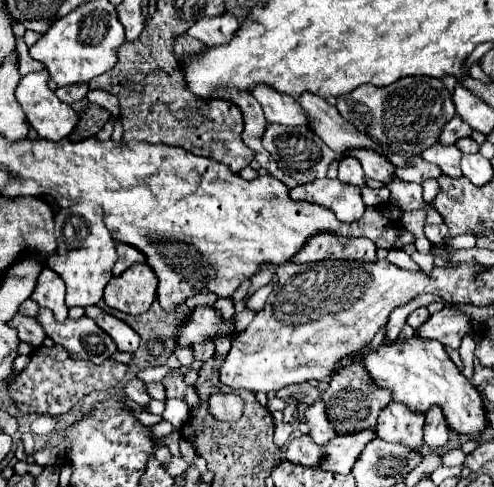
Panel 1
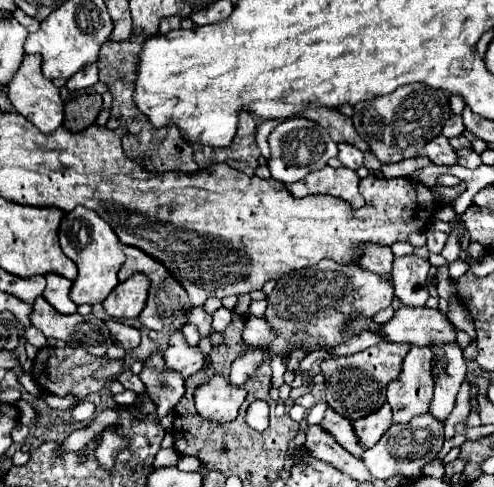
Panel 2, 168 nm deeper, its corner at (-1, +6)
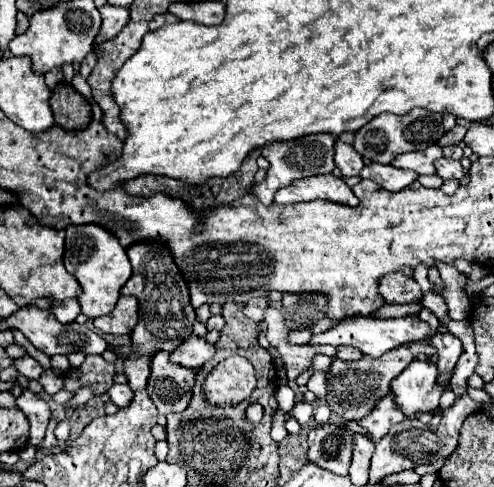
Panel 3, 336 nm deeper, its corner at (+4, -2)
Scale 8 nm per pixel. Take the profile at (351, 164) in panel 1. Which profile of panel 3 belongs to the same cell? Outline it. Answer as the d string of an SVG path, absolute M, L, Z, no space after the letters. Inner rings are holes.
M340 140L336 142L334 150L336 150L334 162L342 170L342 176L358 176L360 170L362 170L362 166L364 166L362 156L352 146L348 146L348 144L340 142Z

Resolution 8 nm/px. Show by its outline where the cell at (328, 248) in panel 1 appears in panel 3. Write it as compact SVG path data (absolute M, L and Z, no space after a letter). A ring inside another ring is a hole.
M402 272L382 276L378 290L388 304L410 304L422 296L422 290L416 280L404 276Z

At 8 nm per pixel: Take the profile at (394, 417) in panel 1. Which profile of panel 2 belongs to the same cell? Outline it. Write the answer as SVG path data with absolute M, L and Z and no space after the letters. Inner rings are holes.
M413 346L409 350L409 356L403 360L403 370L393 384L387 388L387 402L393 408L393 422L409 422L417 414L425 414L429 410L429 404L433 400L433 352L429 346Z

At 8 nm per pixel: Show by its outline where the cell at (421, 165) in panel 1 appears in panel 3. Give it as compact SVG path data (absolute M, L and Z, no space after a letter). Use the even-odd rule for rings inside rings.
M366 164L362 168L360 176L370 178L380 188L392 190L392 192L406 188L408 184L412 184L418 178L418 174L412 170L402 170L402 168L394 168L394 166L386 166L386 164Z

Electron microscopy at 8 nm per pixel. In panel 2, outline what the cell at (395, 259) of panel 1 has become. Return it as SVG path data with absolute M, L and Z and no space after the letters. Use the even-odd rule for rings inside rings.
M403 256L393 262L393 288L395 296L405 306L423 306L429 298L425 278L431 264L419 256Z

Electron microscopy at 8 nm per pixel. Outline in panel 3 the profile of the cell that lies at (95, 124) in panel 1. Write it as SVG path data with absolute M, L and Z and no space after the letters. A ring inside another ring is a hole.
M60 84L50 98L54 120L64 130L84 130L92 122L92 106L72 86Z

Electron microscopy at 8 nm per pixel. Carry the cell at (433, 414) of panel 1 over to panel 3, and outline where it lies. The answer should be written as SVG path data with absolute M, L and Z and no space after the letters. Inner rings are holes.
M438 332L432 338L428 338L428 344L436 350L438 356L438 384L444 390L450 390L452 368L456 366L462 354L462 342L450 332Z

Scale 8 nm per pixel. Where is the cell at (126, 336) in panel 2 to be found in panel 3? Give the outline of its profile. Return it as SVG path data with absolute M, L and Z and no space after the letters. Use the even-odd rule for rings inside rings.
M156 352L152 356L146 392L156 404L158 414L166 416L172 412L182 412L188 406L194 374L194 370L172 364L168 360L168 352Z

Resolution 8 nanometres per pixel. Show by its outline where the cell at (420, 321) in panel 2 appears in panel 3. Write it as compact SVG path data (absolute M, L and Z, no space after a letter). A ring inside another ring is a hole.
M352 316L352 318L346 318L346 320L338 322L328 332L312 336L310 344L332 344L332 346L346 344L346 346L358 348L362 354L368 354L372 358L380 358L384 352L388 352L392 348L398 348L400 344L410 344L410 342L426 340L430 332L432 332L430 326L426 322L422 322L418 316L388 318L388 320L378 320L378 318L370 318L370 316Z

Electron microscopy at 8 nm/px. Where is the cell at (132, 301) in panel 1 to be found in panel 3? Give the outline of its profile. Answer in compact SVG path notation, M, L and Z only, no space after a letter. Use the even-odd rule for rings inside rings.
M120 296L116 308L94 320L94 326L108 334L130 334L138 322L138 300L134 296Z

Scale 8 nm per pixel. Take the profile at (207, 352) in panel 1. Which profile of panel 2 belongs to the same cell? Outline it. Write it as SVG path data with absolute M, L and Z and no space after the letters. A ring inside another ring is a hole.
M197 306L197 308L193 308L191 312L193 312L193 314L189 316L189 322L199 328L201 336L207 336L207 334L211 332L211 314L207 314L203 306Z

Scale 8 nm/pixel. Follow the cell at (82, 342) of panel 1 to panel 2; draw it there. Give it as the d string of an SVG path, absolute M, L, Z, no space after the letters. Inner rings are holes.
M43 296L33 302L31 324L35 324L35 328L39 328L47 338L63 340L73 348L85 348L93 356L105 356L107 348L113 344L103 320L93 314L59 314Z

